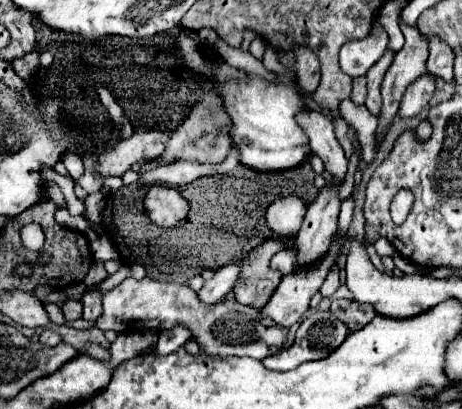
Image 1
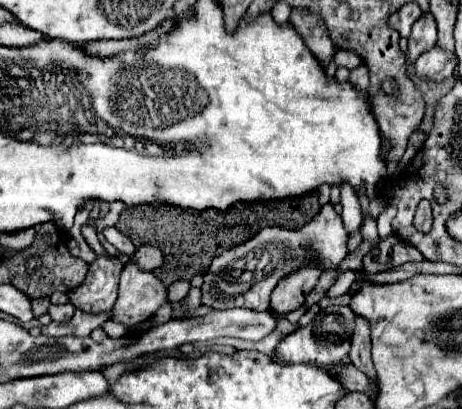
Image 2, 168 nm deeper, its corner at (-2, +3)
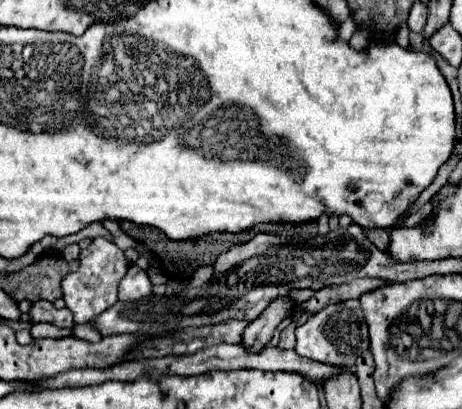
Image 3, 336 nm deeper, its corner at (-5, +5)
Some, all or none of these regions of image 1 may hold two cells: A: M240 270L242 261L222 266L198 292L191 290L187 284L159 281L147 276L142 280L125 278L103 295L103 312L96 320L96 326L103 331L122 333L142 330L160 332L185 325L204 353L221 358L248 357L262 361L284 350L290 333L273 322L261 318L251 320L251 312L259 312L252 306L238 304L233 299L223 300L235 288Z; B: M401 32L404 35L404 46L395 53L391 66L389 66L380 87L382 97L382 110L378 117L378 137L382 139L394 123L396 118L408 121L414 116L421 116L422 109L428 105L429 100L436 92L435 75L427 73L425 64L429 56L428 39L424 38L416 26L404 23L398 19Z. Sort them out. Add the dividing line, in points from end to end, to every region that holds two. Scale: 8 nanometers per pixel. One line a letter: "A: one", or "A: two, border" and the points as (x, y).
A: two, border (197, 292), (196, 296), (205, 304), (222, 300)
B: two, border (426, 73), (419, 75), (404, 90), (400, 99), (397, 117)

